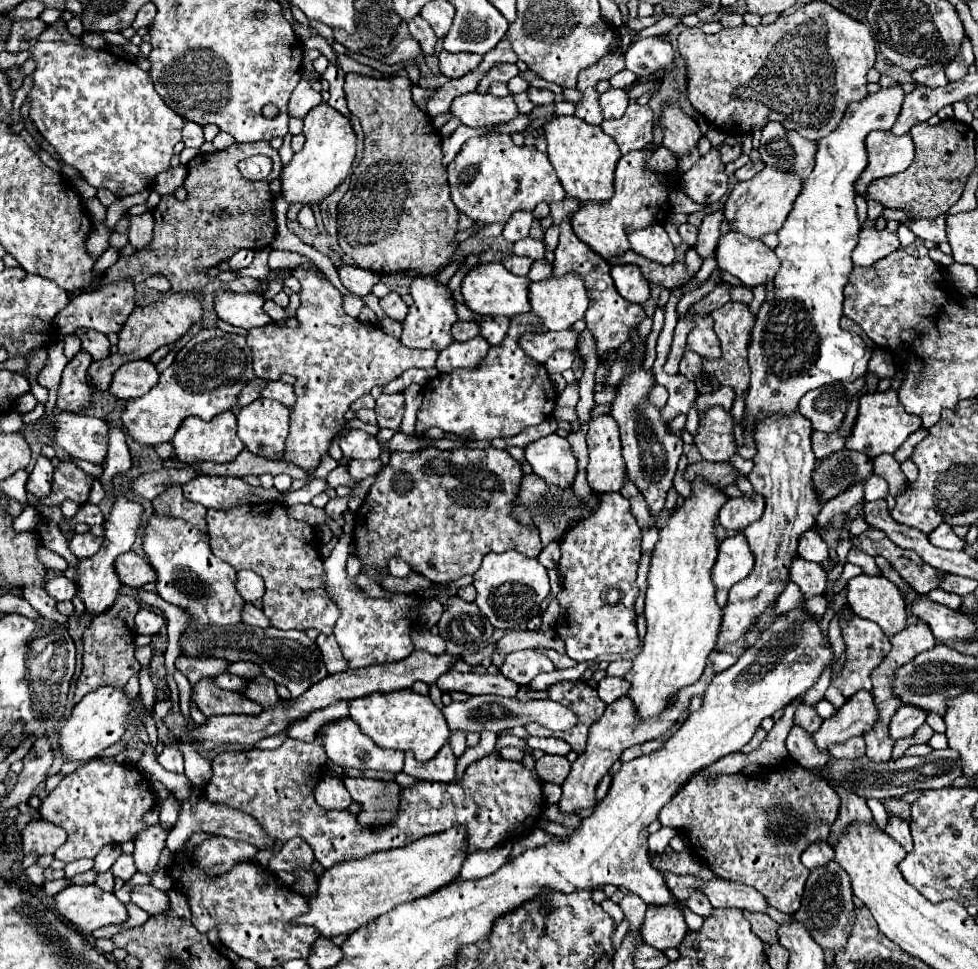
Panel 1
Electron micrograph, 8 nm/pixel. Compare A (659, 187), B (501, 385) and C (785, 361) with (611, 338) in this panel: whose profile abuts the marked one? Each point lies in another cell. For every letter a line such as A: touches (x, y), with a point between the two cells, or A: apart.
A: touches (586, 244)
B: apart
C: apart

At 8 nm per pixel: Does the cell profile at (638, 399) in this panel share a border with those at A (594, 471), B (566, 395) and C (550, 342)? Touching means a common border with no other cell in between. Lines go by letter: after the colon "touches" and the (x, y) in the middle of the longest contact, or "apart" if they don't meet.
A: touches (620, 443)
B: apart
C: apart

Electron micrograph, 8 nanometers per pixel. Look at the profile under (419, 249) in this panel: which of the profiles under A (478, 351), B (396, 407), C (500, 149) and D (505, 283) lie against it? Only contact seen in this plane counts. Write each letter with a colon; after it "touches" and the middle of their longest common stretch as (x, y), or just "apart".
A: apart
B: apart
C: touches (449, 192)
D: apart

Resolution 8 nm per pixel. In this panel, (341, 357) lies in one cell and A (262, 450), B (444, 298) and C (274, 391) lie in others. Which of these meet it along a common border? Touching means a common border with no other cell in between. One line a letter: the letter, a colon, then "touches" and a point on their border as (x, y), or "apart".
A: touches (287, 434)
B: touches (416, 348)
C: touches (295, 396)

